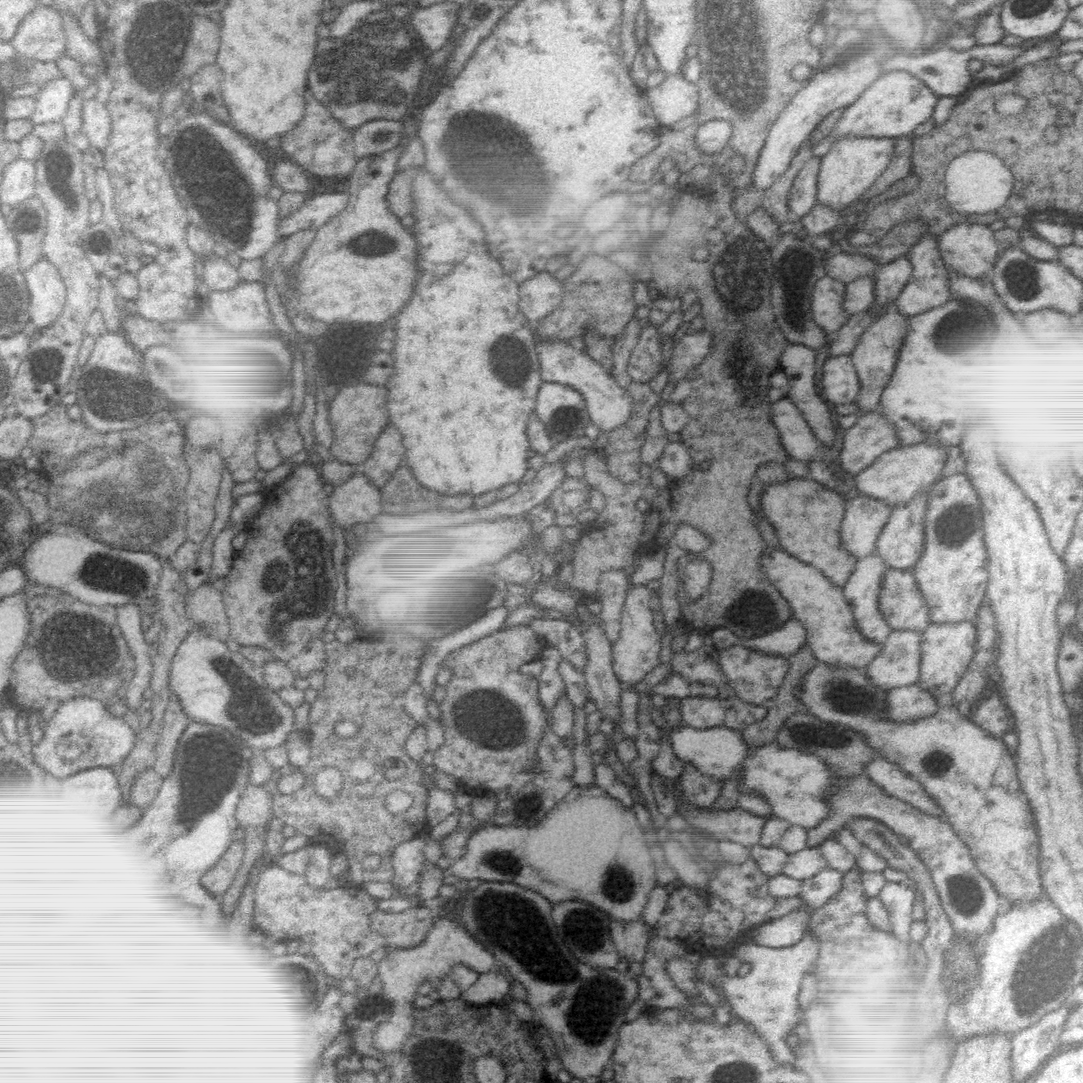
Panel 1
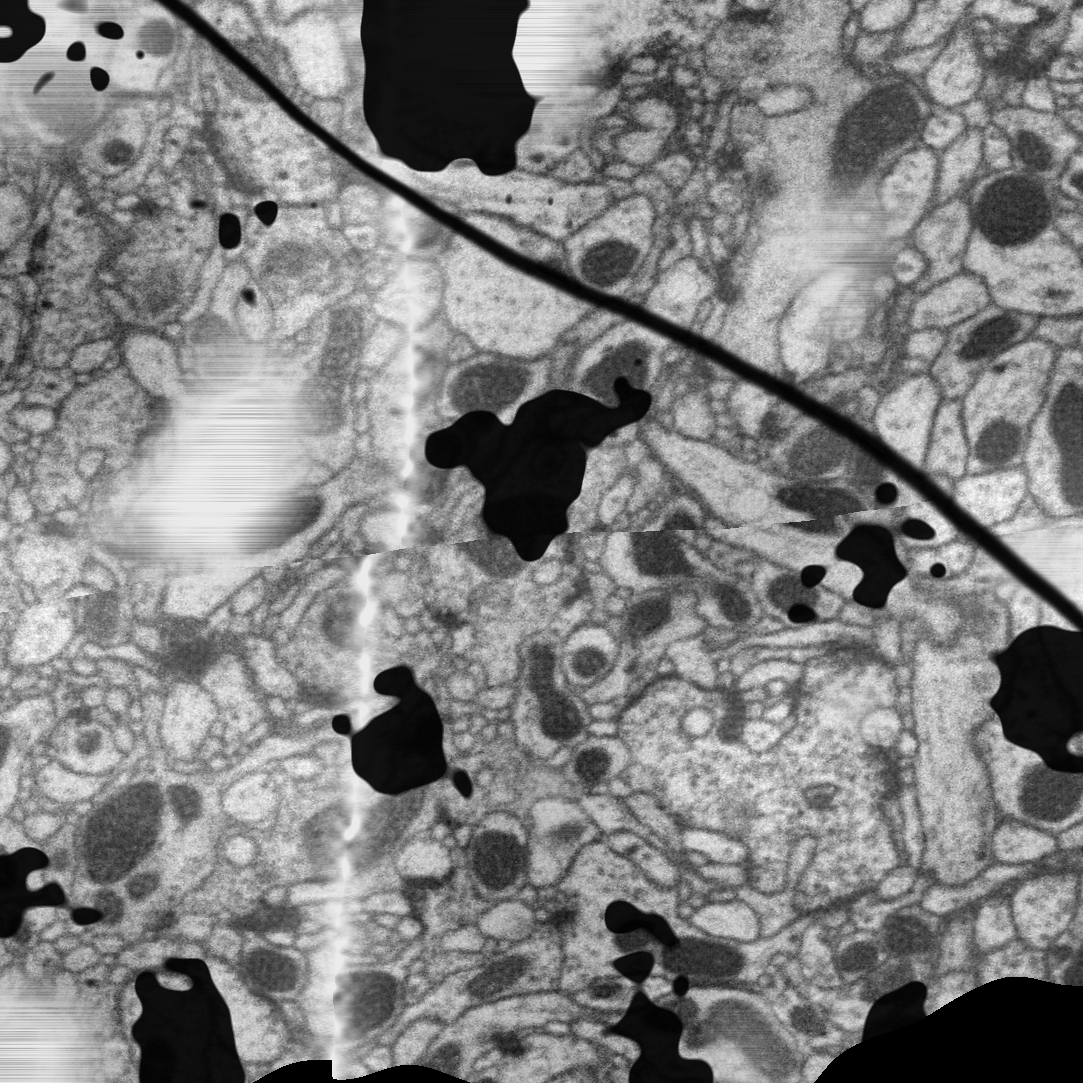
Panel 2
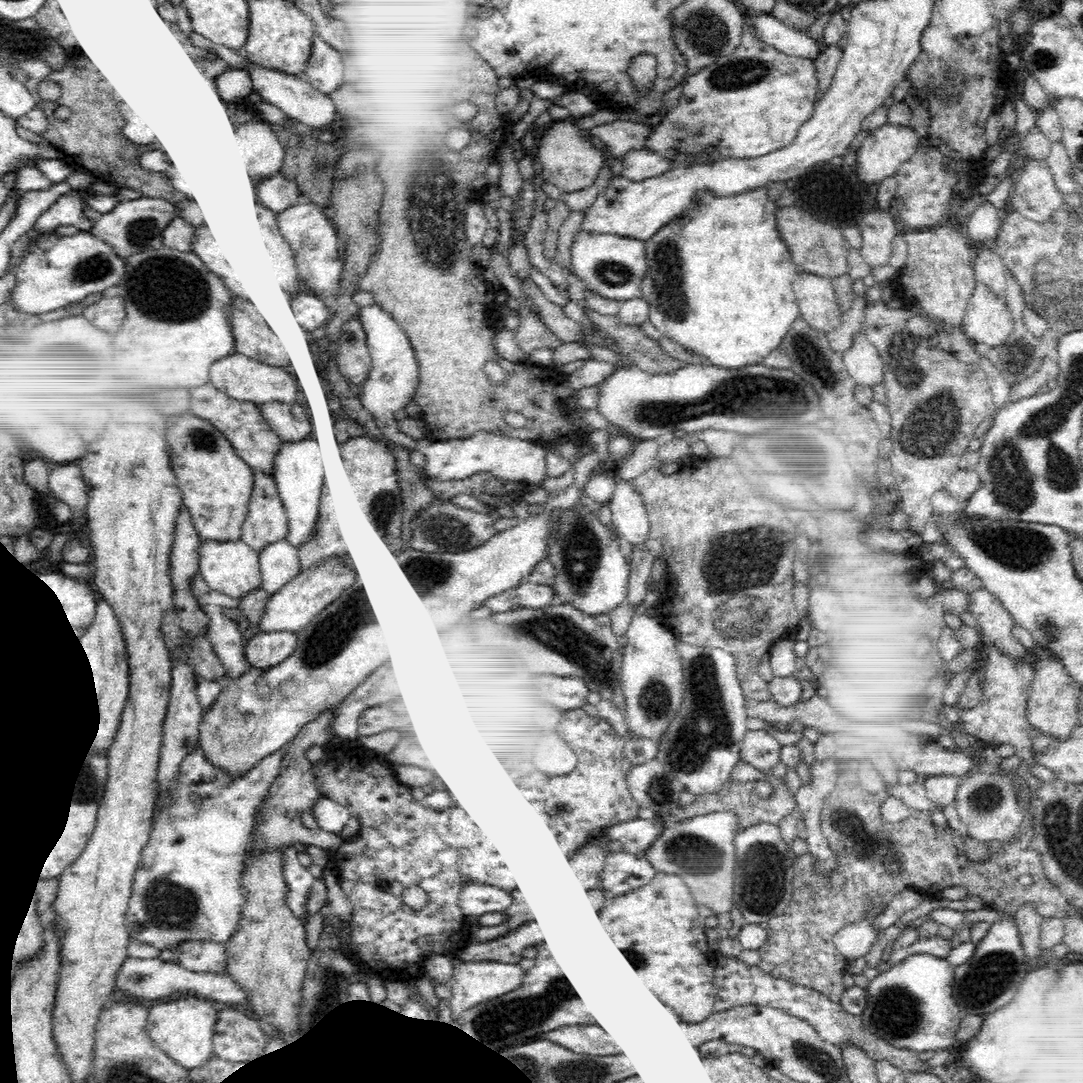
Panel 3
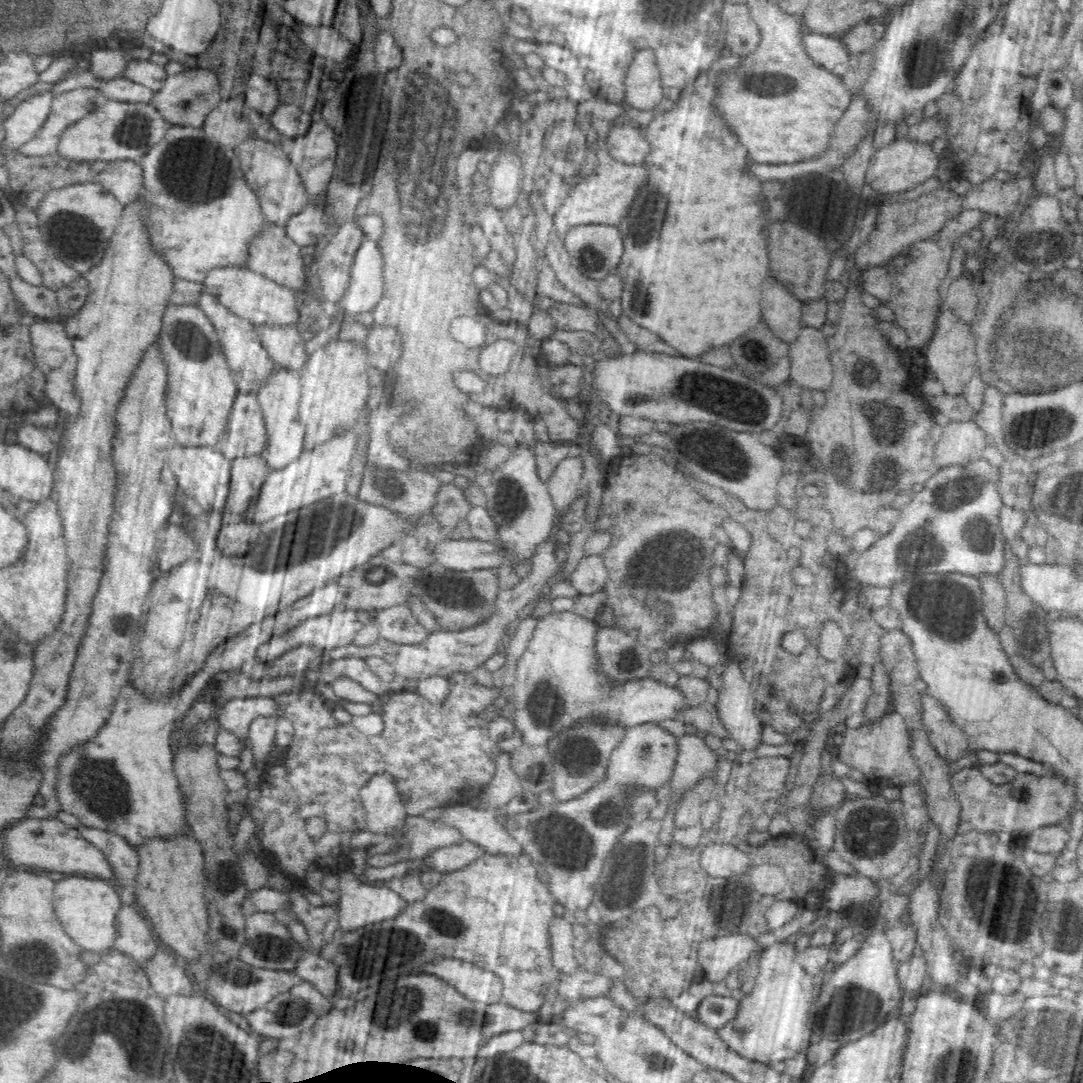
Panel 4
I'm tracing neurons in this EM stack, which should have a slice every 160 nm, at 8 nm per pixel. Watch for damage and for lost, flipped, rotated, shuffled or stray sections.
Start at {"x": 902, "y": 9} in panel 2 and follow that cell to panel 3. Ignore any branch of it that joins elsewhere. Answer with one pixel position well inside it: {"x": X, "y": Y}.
{"x": 324, "y": 69}

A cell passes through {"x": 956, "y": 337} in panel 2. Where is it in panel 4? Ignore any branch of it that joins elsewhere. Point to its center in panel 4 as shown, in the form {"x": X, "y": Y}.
{"x": 251, "y": 365}

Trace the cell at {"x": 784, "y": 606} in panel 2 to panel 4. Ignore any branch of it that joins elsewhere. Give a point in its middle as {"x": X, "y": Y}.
{"x": 122, "y": 780}

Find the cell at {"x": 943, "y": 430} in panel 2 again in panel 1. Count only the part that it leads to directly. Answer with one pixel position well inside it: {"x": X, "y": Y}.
{"x": 902, "y": 603}

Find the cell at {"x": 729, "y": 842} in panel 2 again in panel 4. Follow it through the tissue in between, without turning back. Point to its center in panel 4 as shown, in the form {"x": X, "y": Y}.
{"x": 385, "y": 814}

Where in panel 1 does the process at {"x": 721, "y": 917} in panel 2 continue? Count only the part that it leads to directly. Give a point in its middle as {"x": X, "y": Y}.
{"x": 767, "y": 998}

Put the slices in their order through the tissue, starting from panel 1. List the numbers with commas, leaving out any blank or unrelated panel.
1, 4, 3, 2

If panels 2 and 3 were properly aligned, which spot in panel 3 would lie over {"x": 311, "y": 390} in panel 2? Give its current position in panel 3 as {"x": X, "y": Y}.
{"x": 940, "y": 410}

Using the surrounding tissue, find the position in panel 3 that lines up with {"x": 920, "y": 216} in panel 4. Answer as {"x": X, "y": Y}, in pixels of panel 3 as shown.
{"x": 924, "y": 181}

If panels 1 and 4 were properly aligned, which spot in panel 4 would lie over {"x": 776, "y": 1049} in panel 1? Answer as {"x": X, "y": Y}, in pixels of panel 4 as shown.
{"x": 383, "y": 890}

